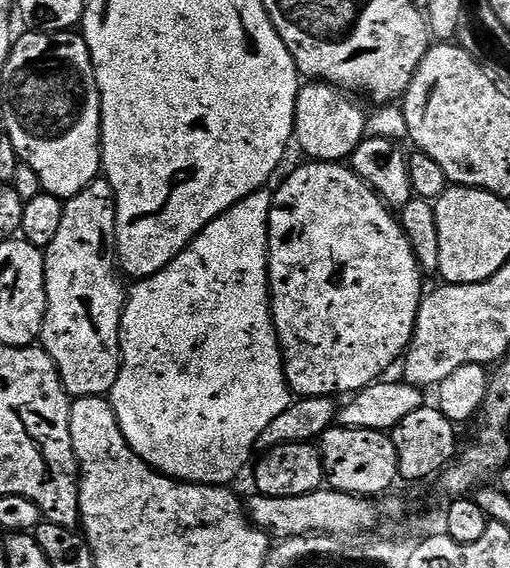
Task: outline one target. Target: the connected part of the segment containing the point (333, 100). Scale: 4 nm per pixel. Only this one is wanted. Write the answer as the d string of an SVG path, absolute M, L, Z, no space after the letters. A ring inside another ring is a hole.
M319 81L301 86L296 98L295 146L305 151L307 158L322 163L344 161L351 156L364 136L366 111L356 103L351 103L345 92Z

